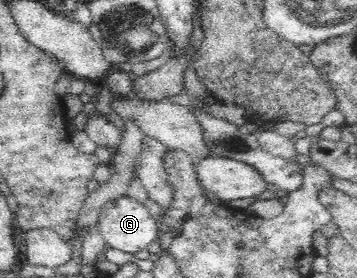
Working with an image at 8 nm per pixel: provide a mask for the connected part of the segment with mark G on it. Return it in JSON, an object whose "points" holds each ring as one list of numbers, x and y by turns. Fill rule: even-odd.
{"points":[[126,195,107,202,101,208,96,223,104,237,104,242,110,248,116,248,116,250,122,250,122,252,128,252,131,255,146,249,150,242,156,240,156,236,160,235,157,225,158,220,150,215,148,208,144,204]]}

